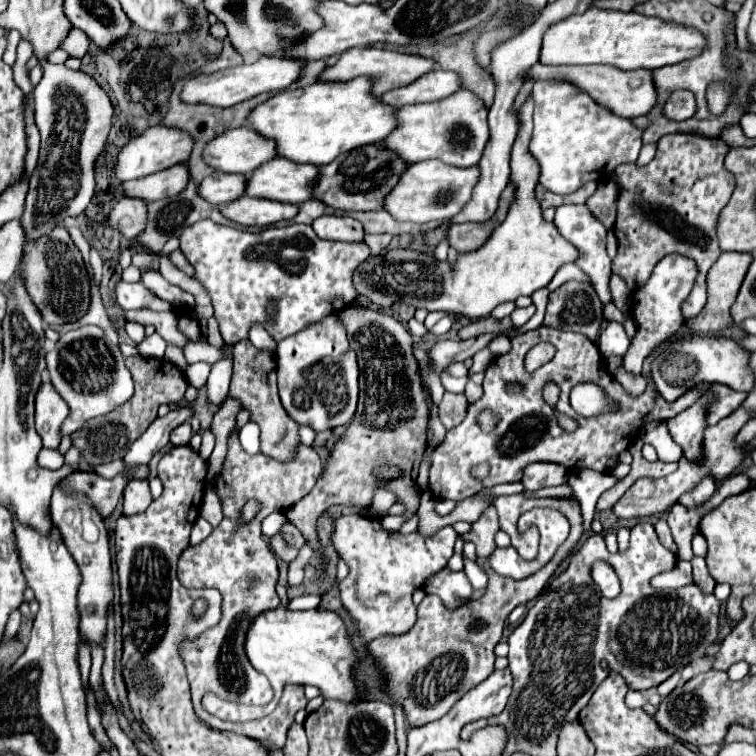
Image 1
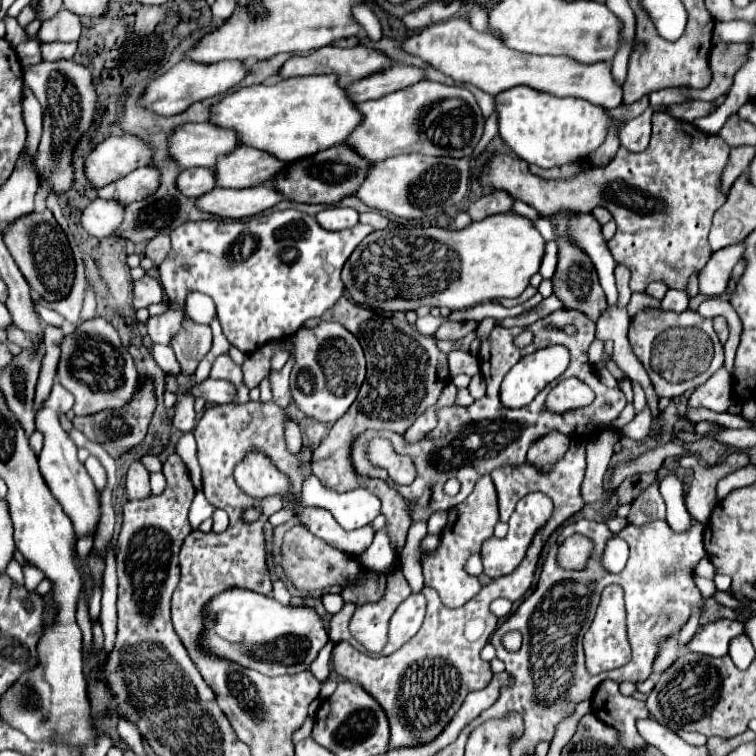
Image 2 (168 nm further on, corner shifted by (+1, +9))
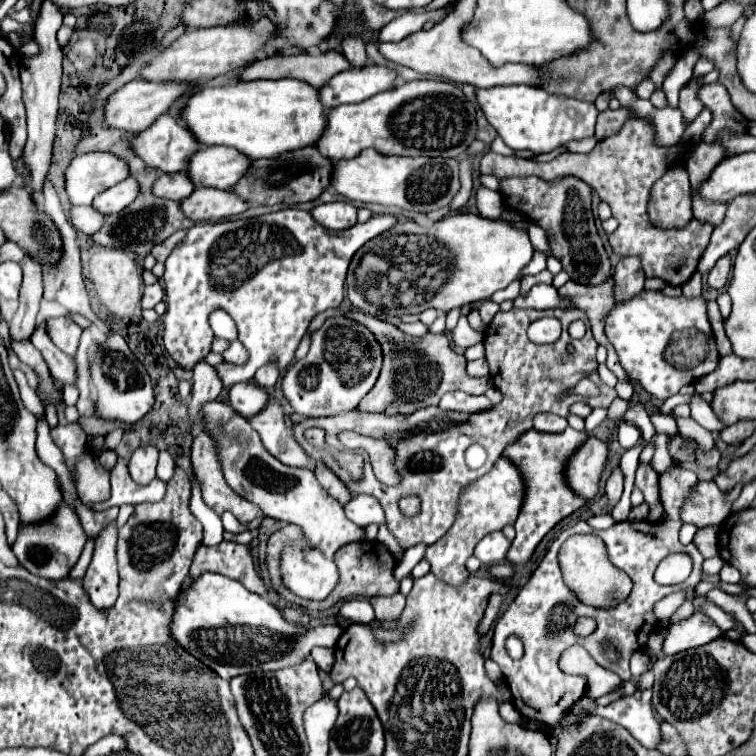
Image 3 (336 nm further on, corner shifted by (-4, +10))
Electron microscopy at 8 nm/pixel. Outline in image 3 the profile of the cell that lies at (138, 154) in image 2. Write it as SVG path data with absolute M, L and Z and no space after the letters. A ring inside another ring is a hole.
M86 153L72 159L64 173L64 187L72 205L92 205L92 199L128 177L128 167L110 153Z

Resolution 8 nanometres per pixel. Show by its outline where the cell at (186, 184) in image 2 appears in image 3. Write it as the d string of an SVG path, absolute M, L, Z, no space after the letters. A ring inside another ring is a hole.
M162 173L152 187L152 195L160 197L160 199L172 199L172 201L180 201L184 199L188 193L192 193L194 185L188 185L188 181L184 181L184 173Z

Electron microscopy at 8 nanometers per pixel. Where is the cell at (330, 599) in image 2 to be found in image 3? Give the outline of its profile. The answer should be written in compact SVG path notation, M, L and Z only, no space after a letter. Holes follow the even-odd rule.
M354 599L346 601L340 607L340 615L348 617L354 623L372 623L374 621L374 609L368 599Z

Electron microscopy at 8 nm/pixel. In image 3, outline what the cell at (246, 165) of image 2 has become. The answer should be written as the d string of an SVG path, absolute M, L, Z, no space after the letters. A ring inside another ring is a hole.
M202 147L188 159L188 175L196 187L230 189L248 169L248 161L232 147Z

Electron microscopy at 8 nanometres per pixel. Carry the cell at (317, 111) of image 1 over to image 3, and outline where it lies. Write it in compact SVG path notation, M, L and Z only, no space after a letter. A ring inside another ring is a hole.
M292 79L238 81L224 87L196 89L188 97L180 117L198 143L234 147L250 159L276 157L276 153L286 153L288 149L316 145L326 125L326 109L320 105L316 89Z

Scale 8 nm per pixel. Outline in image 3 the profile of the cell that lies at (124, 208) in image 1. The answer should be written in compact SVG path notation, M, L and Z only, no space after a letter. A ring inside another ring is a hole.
M72 207L70 223L78 231L88 235L88 233L96 233L96 229L100 229L100 225L104 223L104 217L100 217L100 213L96 213L92 207Z

